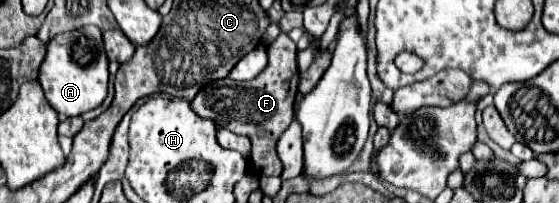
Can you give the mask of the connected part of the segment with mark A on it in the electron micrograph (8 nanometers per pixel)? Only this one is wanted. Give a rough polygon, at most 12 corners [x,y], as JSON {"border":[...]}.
{"border":[[102,32],[52,38],[38,82],[58,114],[80,116],[108,94]]}

